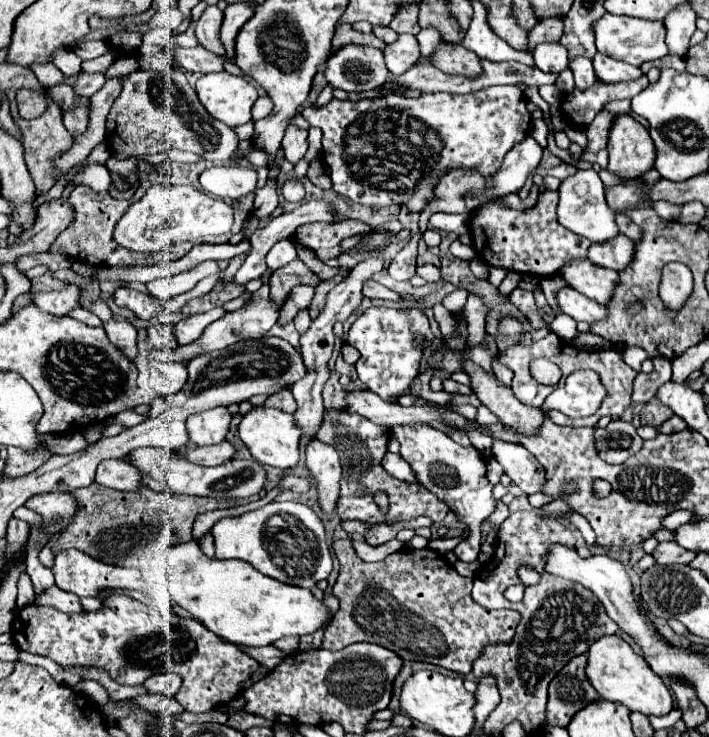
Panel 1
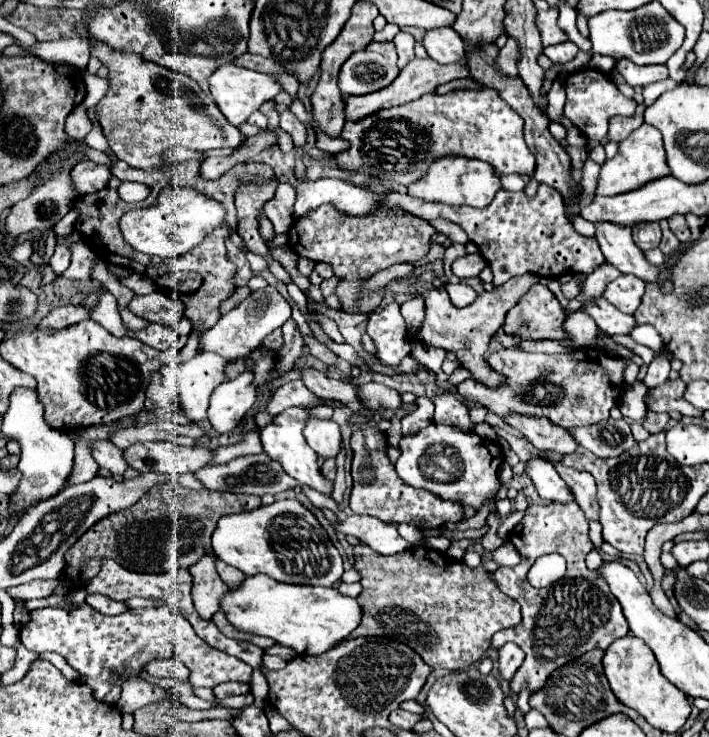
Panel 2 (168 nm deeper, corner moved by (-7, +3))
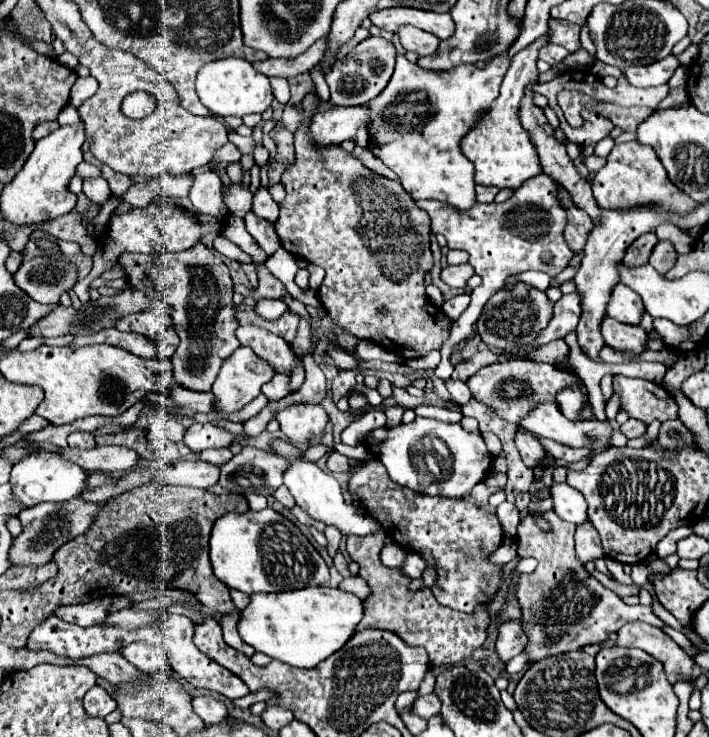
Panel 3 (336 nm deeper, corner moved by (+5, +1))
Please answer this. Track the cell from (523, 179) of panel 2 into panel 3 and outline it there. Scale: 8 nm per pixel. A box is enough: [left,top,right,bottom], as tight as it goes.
[476,185,498,203]

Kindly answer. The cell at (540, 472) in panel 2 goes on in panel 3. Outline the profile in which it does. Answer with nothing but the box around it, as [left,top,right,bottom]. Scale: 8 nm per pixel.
[550,483,590,525]

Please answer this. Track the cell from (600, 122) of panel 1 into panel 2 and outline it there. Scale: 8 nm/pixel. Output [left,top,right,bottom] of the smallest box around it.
[608,105,644,141]

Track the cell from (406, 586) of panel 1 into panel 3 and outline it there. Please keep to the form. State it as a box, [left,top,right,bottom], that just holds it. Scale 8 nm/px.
[346,529,490,665]

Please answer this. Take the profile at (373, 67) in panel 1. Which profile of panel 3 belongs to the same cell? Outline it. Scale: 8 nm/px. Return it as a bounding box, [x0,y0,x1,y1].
[326,37,396,107]

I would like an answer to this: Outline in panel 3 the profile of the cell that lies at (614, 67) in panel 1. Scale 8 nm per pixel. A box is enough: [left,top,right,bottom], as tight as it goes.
[624,55,680,87]

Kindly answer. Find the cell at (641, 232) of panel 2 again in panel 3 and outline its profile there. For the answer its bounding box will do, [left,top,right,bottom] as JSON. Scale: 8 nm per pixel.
[624,233,658,267]

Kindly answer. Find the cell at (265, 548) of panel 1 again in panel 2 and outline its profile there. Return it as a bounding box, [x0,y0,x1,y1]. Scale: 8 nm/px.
[212,499,344,587]

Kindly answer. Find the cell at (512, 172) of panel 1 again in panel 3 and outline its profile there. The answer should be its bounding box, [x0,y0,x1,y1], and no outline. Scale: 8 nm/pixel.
[366,55,510,209]

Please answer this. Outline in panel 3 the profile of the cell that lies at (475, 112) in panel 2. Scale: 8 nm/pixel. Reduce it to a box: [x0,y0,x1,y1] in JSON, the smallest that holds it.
[462,31,550,189]

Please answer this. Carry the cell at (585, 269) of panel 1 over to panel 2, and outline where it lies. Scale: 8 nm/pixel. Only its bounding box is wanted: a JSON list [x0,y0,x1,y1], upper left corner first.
[604,275,644,315]

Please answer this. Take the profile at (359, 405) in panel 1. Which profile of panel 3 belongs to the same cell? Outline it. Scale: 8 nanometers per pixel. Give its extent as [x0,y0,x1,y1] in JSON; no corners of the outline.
[236,325,298,371]

